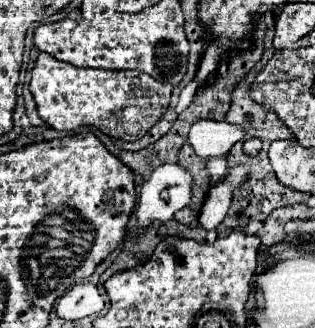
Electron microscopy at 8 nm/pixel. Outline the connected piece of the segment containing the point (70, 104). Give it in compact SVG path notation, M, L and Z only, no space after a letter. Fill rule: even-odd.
M45 52L39 54L35 68L33 68L33 78L31 78L31 94L37 102L37 112L39 116L55 130L77 130L81 126L97 126L103 134L111 138L121 138L121 140L139 140L149 132L149 128L167 112L169 108L169 98L171 98L171 84L161 84L149 74L143 72L133 72L133 70L91 70L91 68L77 68L69 66L67 62L61 62Z

